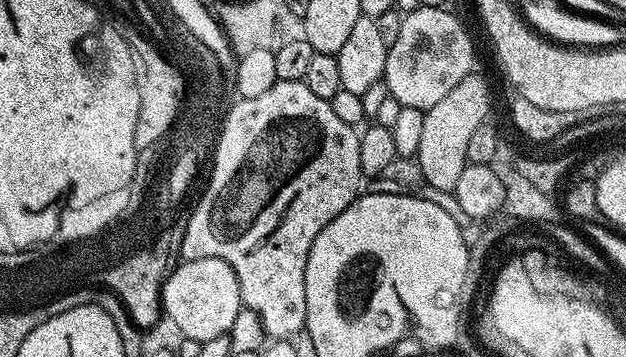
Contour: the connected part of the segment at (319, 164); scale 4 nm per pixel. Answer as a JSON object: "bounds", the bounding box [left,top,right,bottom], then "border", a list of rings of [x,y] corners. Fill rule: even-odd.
{"bounds":[181,80,365,341],"border":[[[276,80],[273,86],[269,86],[269,90],[265,90],[265,94],[260,94],[257,98],[236,99],[226,109],[221,120],[221,131],[217,137],[219,137],[219,145],[215,148],[215,165],[211,168],[211,181],[208,182],[207,189],[204,190],[203,197],[199,200],[199,205],[192,210],[191,216],[186,217],[187,229],[181,242],[182,259],[221,258],[225,262],[229,262],[233,274],[237,274],[239,293],[243,299],[242,307],[253,310],[259,315],[261,326],[272,341],[291,340],[298,332],[304,331],[307,326],[305,266],[309,258],[309,250],[313,246],[317,234],[321,234],[321,230],[325,230],[325,226],[329,226],[329,222],[333,222],[333,218],[337,218],[337,214],[344,212],[361,195],[359,183],[364,183],[365,177],[361,170],[359,132],[352,125],[341,122],[341,118],[337,118],[337,114],[333,114],[331,101],[317,98],[317,94],[313,94],[313,90],[309,90],[309,86],[305,86],[302,80],[297,82]]]}

